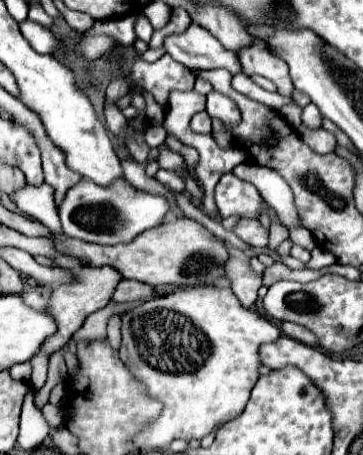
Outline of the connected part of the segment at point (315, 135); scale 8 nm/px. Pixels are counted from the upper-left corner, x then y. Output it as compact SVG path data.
M300 125L298 129L298 135L302 141L306 141L316 153L332 153L336 149L336 137L332 133L328 133L326 129L308 129L304 125Z

